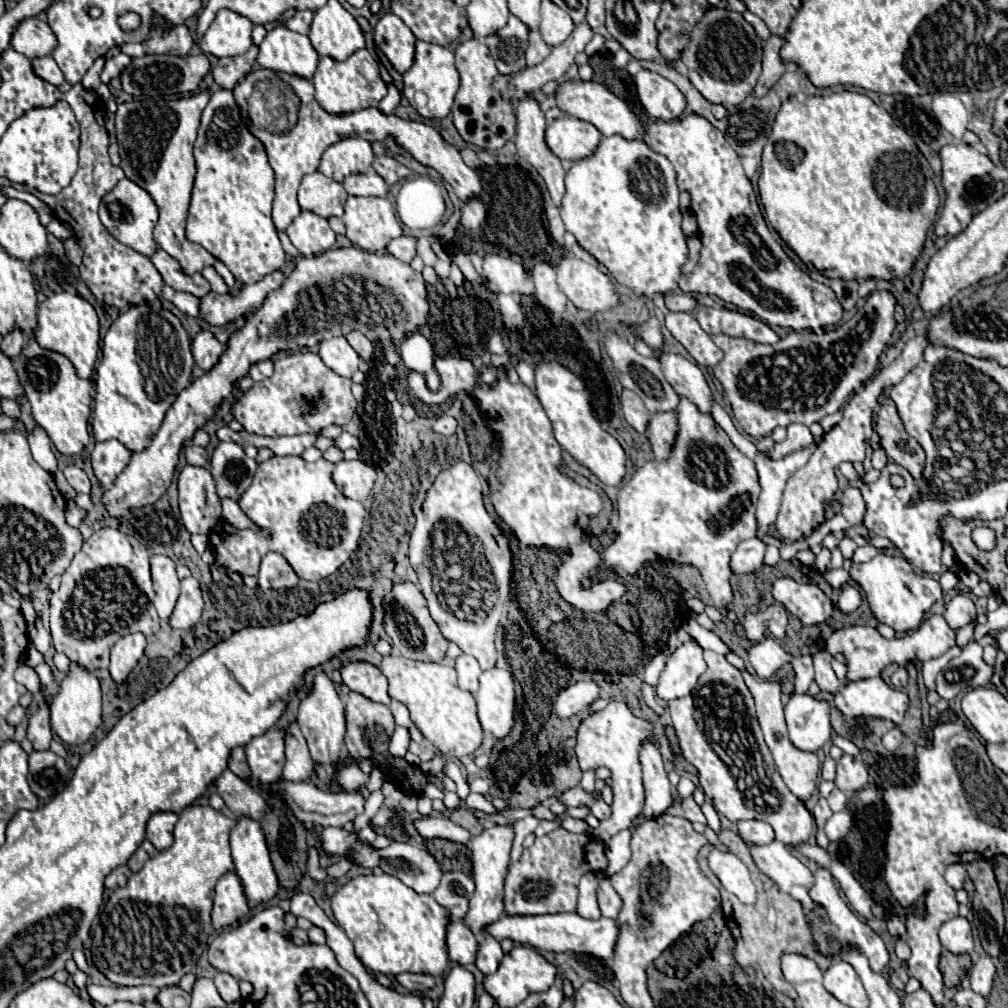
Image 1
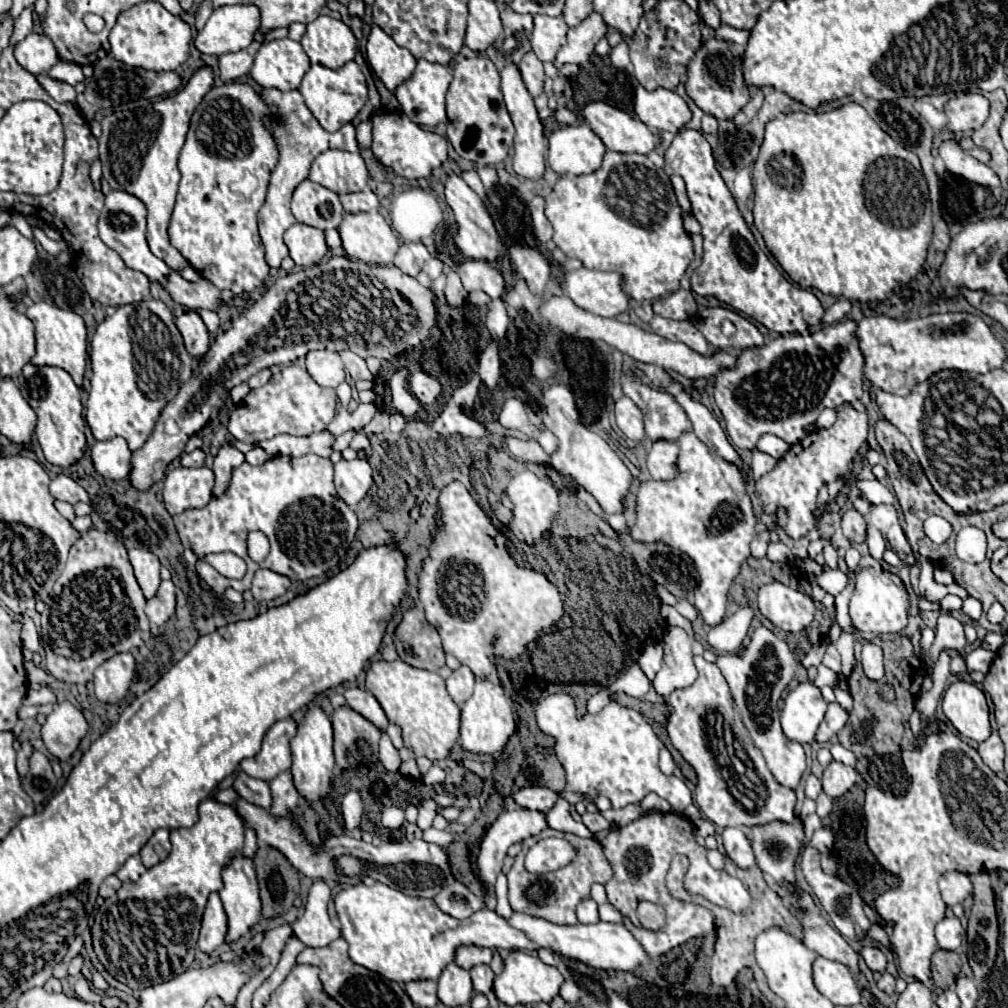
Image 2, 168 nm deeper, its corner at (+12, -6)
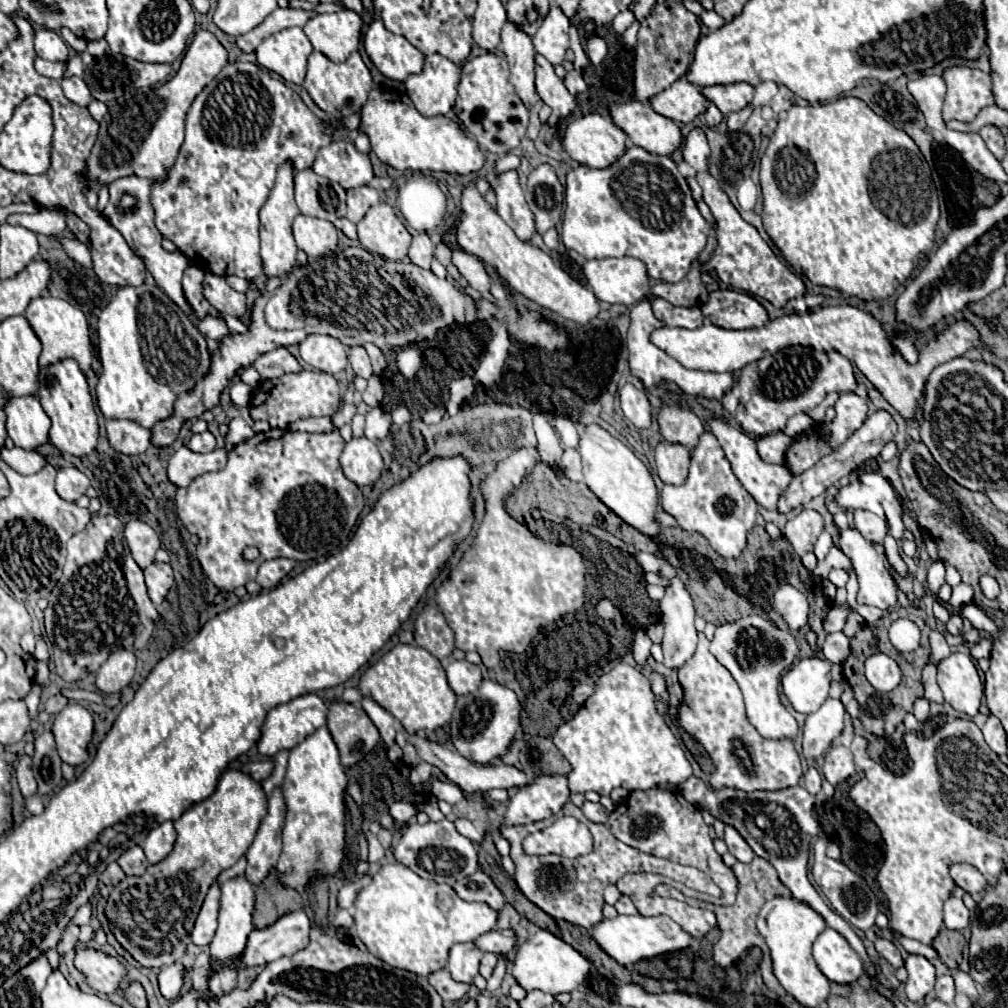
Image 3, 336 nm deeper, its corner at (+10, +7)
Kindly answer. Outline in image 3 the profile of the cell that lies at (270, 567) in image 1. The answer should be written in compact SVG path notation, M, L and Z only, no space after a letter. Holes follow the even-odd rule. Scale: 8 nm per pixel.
M271 559L271 561L263 561L259 565L259 573L257 573L257 583L263 589L273 589L277 587L293 569L295 561L293 559Z

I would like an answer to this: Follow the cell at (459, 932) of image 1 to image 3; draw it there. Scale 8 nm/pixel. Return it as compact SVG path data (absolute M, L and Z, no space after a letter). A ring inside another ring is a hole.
M497 929L497 931L489 931L481 937L475 939L475 945L481 951L489 951L489 953L509 953L515 947L515 933L509 929Z

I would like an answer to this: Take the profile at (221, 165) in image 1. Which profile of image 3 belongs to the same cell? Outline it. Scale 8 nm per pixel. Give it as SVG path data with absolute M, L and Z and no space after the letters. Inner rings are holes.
M229 63L227 67L221 69L221 73L195 97L193 105L189 107L189 113L187 113L187 121L185 121L185 141L181 145L181 151L179 151L179 157L175 161L175 167L169 171L169 177L167 181L163 183L153 183L151 187L151 205L155 209L155 223L157 223L157 229L161 231L161 235L169 237L177 247L179 251L191 261L195 263L199 269L203 271L211 271L215 275L221 275L221 277L227 277L227 275L237 275L241 279L255 279L263 273L263 261L261 261L261 255L259 255L259 209L261 205L265 203L267 195L269 195L269 187L273 187L275 183L275 171L277 167L291 159L295 169L307 169L313 165L315 161L315 155L317 151L323 147L323 145L329 145L329 137L323 133L321 125L319 125L319 119L307 109L307 105L303 103L303 99L291 91L285 83L273 79L269 75L267 69L263 67L257 67L253 63Z

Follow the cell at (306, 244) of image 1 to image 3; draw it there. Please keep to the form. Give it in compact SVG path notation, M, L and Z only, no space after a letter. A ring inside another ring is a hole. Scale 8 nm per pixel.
M297 215L293 221L293 235L297 247L311 257L319 257L337 249L337 229L333 223L323 219Z

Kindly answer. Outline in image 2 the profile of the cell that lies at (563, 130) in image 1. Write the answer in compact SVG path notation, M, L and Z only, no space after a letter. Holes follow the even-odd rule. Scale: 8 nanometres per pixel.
M573 124L551 132L547 162L557 174L591 174L601 166L605 152L607 146L601 142L601 138L597 138L597 134L593 134L587 124Z

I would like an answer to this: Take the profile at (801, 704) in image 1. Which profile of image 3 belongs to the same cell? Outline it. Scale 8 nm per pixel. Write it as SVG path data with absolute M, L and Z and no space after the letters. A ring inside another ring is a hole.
M801 659L783 677L783 693L799 713L813 713L829 697L829 661Z

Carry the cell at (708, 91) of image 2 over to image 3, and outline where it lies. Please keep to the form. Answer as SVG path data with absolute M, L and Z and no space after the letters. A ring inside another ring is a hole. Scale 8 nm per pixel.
M731 83L731 85L709 85L703 87L701 93L713 101L723 115L743 109L747 103L753 101L755 89L749 83Z

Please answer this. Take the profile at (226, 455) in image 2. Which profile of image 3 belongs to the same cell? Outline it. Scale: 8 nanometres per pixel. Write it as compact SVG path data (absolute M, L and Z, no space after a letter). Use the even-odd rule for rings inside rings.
M234 418L228 425L229 430L224 438L225 449L233 449L240 443L253 437L255 433L253 429L241 418Z

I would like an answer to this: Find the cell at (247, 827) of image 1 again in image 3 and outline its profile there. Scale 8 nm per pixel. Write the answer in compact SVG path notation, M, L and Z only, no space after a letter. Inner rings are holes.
M245 873L227 879L221 883L221 911L219 911L219 927L217 933L209 945L211 959L215 961L215 977L209 979L209 997L227 993L235 989L237 969L235 969L235 957L243 951L249 931L253 929L251 915L255 907L255 885L245 877Z

